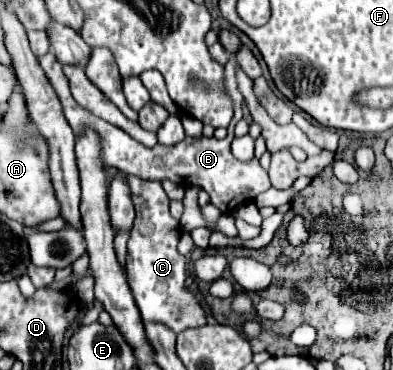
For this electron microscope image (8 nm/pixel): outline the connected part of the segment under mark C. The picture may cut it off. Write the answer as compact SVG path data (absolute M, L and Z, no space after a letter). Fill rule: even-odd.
M134 175L128 177L132 201L136 207L136 219L126 249L126 275L142 319L162 323L174 333L182 333L184 329L192 327L204 327L208 323L206 311L198 295L186 287L188 259L178 253L180 223L168 211L170 199L164 193L162 183L142 181Z

